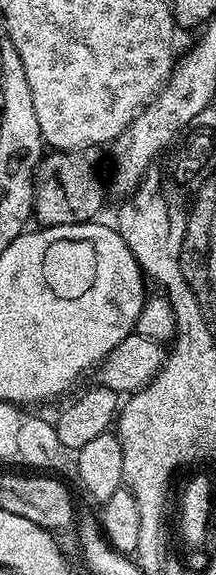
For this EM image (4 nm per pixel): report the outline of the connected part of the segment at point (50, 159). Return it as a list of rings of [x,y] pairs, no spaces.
[[[97,148],[93,149],[72,149],[69,151],[50,151],[43,156],[42,160],[38,162],[38,169],[34,173],[34,208],[32,210],[33,216],[38,217],[37,224],[45,227],[47,225],[79,225],[85,221],[93,221],[99,215],[98,212],[102,209],[102,187],[104,191],[104,181],[98,178],[98,153]]]

